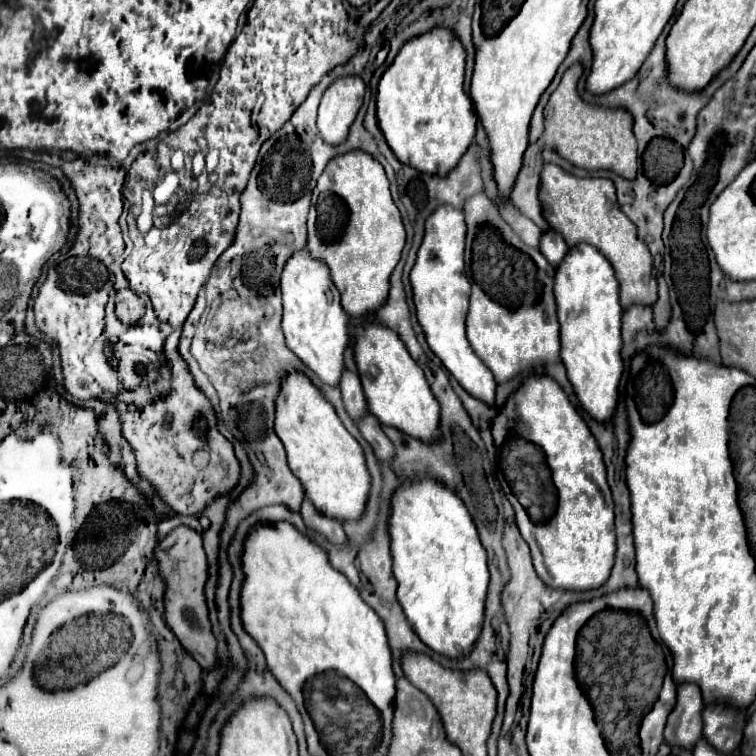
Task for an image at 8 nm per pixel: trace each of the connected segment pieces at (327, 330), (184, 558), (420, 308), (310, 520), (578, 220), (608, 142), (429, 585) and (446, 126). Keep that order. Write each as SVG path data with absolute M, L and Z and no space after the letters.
M304 248L286 262L282 270L280 290L284 302L282 330L286 336L286 346L322 380L322 384L338 386L346 370L344 350L350 340L350 318L344 316L340 294L330 280L328 268L322 262L310 258L308 250Z
M186 526L176 528L168 534L166 540L160 540L156 546L156 558L160 562L160 574L164 576L166 584L166 622L180 640L180 644L192 654L192 658L206 670L216 670L218 658L218 644L212 632L210 612L206 606L204 588L208 582L208 558L202 548L202 536Z
M440 206L428 222L422 246L418 250L416 264L410 272L414 290L414 304L418 322L426 334L430 350L442 360L448 372L458 384L486 406L494 406L496 380L484 362L474 354L466 340L466 312L470 298L470 282L464 274L464 244L466 244L466 222L464 214L452 206Z
M304 500L300 514L302 514L302 518L304 518L306 528L310 528L310 530L316 530L316 532L324 534L324 536L326 536L326 540L328 540L330 544L344 546L344 542L346 542L346 534L344 534L342 524L340 524L340 522L336 522L336 520L326 518L326 516L322 516L322 514L316 514L316 508L312 506L312 502L310 502L310 500Z
M544 164L540 180L542 214L552 230L564 236L568 246L580 242L598 248L616 272L620 284L620 304L628 310L634 304L654 306L658 300L658 284L652 276L652 256L648 246L636 236L636 226L620 212L614 182L608 178L574 178L556 164Z
M570 66L558 88L552 92L544 108L544 146L556 150L570 164L584 170L610 170L626 180L634 180L638 174L638 152L636 138L632 134L632 116L624 110L608 110L600 106L590 106L580 100L576 92L578 78L582 76L582 66Z
M428 478L404 484L392 498L390 538L398 602L418 638L452 660L472 654L486 616L490 572L486 550L464 502Z
M434 28L428 34L422 34L402 46L392 66L384 72L378 84L378 126L388 142L390 150L400 162L416 168L424 174L444 176L454 170L474 142L476 136L476 114L472 110L470 96L464 92L464 46L460 40L446 28Z

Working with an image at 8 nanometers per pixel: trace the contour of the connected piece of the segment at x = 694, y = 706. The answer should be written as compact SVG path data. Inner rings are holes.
M696 684L678 686L678 702L664 730L664 742L668 746L678 746L684 750L694 750L702 736L702 694Z

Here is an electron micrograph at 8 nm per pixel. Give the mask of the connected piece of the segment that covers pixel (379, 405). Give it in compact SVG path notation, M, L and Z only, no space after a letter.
M352 320L352 330L356 336L354 356L368 410L376 414L384 426L412 434L412 438L420 438L420 442L440 442L440 404L436 402L422 368L408 354L404 342L400 342L396 332L384 326L354 326Z

